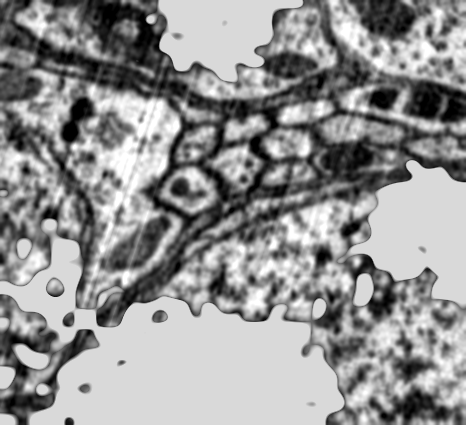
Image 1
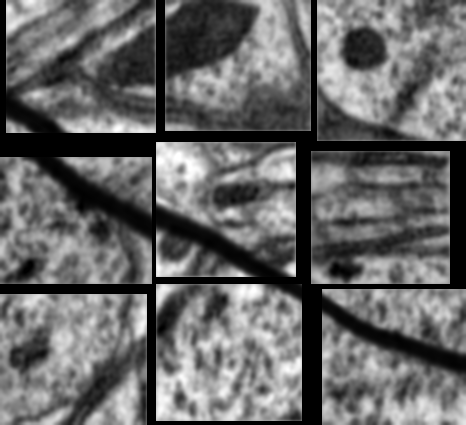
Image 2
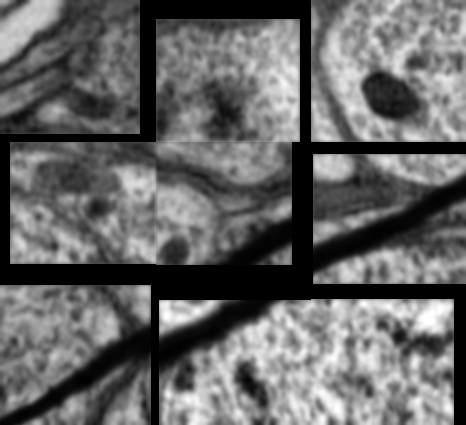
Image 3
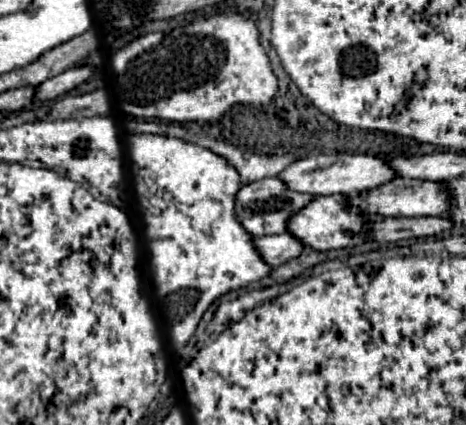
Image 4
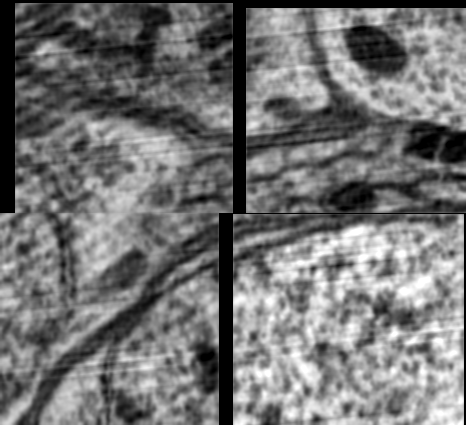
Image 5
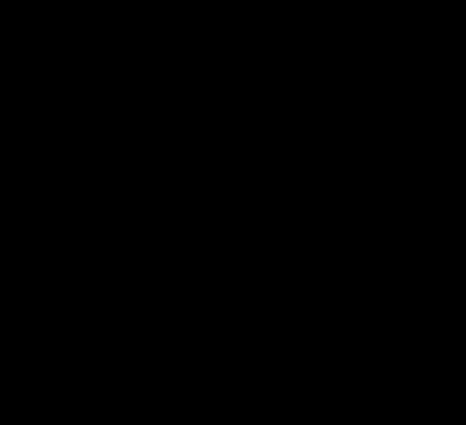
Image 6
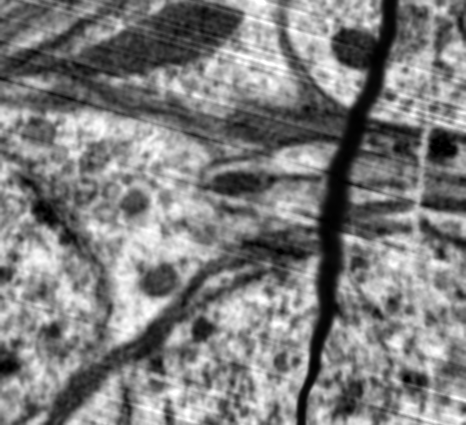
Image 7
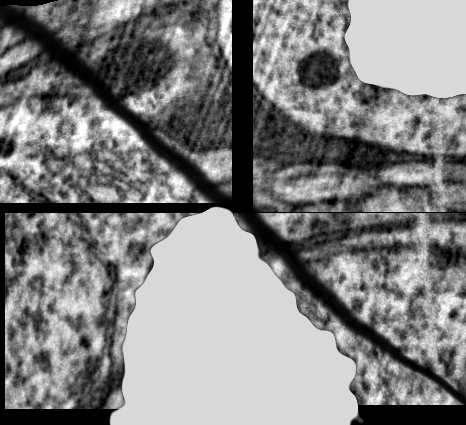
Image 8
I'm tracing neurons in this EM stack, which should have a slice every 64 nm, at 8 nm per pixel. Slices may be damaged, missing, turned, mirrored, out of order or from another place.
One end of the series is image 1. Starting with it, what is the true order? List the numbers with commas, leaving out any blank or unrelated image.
1, 5, 3, 7, 2, 4, 8

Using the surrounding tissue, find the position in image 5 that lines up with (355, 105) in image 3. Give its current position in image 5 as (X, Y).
(335, 52)

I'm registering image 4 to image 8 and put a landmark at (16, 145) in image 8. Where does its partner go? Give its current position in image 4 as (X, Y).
(92, 149)

